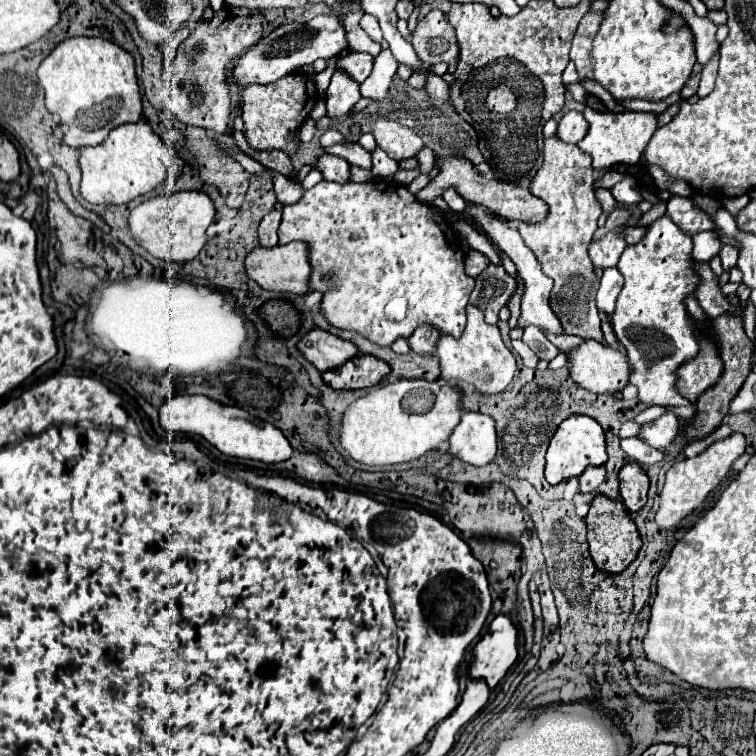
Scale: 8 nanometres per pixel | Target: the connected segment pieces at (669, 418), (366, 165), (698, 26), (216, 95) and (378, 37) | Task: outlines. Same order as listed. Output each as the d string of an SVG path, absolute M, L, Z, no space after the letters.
M665 413L663 417L643 425L639 437L643 437L649 445L655 445L657 449L665 449L677 439L679 433L681 433L679 417L675 413Z
M337 143L325 147L325 150L329 154L344 158L350 165L355 165L367 170L372 169L371 154L358 143Z
M685 9L685 21L689 23L689 27L695 33L695 47L697 47L697 61L699 63L707 63L709 57L713 55L713 51L717 49L717 25L713 21L709 21L707 17L699 17L693 9Z
M223 5L213 19L201 17L195 29L179 45L171 73L161 75L159 99L185 125L197 125L215 133L227 131L231 121L231 95L227 71L235 65L241 53L249 51L263 37L261 9Z
M363 15L363 19L359 21L361 29L375 41L375 43L381 43L383 41L383 33L381 33L381 27L379 27L379 21L375 15Z

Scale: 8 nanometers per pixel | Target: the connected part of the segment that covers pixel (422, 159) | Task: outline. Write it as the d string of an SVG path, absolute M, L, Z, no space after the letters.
M426 146L417 154L416 159L419 162L419 170L422 174L429 173L435 166L435 153Z

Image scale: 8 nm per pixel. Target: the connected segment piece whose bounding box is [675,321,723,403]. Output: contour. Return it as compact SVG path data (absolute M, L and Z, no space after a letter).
M695 321L695 339L699 343L699 353L691 359L691 361L685 361L677 367L677 381L675 381L675 389L689 401L697 401L701 393L705 393L709 387L713 387L719 377L723 375L723 359L719 355L719 345L717 345L717 337L715 333L711 331L711 325L707 329L707 323L699 323Z

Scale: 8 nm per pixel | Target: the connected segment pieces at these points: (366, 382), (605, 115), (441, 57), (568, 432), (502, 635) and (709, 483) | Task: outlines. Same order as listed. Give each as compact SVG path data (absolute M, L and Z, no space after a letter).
M361 355L347 361L339 369L325 371L323 379L333 389L361 389L361 387L377 385L389 373L391 373L391 367L383 363L383 359L373 355Z
M585 107L583 115L591 127L589 127L589 133L579 141L579 147L593 157L595 169L611 167L615 163L625 163L625 165L639 163L647 141L657 129L655 113L637 113L637 111L613 113L613 111L595 111L591 107Z
M439 9L427 13L415 27L411 35L411 45L419 59L427 65L437 63L457 63L459 45L455 39L453 27L447 23L445 15Z
M571 415L557 427L551 445L547 449L547 467L545 477L551 485L557 485L563 479L579 477L589 465L603 465L607 461L605 433L599 423L589 415Z
M497 615L483 635L483 639L475 645L473 663L469 667L469 675L473 679L485 679L493 689L509 671L509 667L517 661L519 649L519 631L513 625L509 615Z
M733 433L721 441L715 441L711 447L707 447L703 453L699 453L693 459L683 459L675 461L671 469L667 471L667 479L663 485L663 491L659 495L659 509L655 515L655 523L661 529L671 529L675 527L681 519L685 519L691 511L695 511L705 497L725 479L729 473L733 461L745 451L745 437L741 433Z

